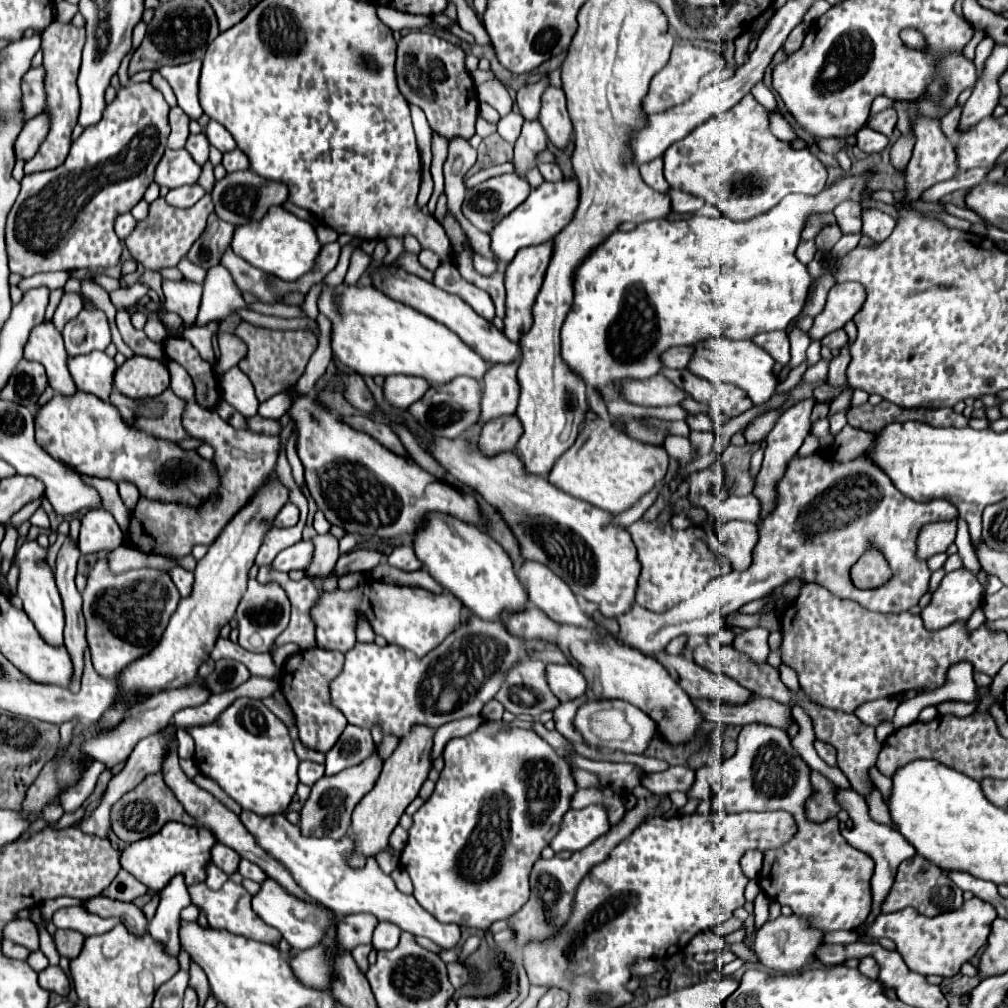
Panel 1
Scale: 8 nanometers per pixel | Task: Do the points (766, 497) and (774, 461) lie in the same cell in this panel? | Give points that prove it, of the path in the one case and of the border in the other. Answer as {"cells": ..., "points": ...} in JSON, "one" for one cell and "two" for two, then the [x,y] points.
{"cells":"one","points":[[769,479]]}

